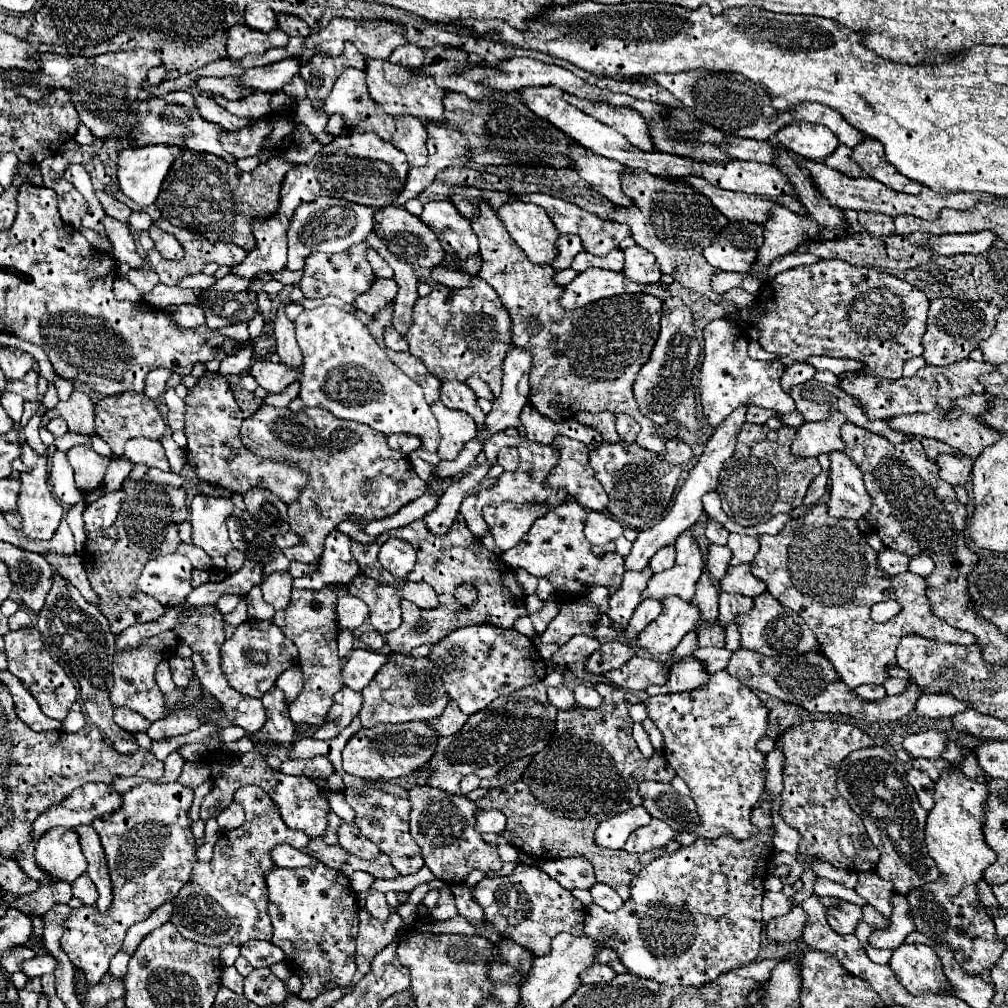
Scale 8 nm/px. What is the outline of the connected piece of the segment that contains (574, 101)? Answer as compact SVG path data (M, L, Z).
M564 93L564 99L570 105L584 111L586 115L590 115L590 117L598 119L600 123L622 133L634 147L638 147L642 151L654 151L654 143L652 143L648 125L640 117L640 113L634 111L632 107L614 107L608 103L592 103L592 101L568 95L568 93Z

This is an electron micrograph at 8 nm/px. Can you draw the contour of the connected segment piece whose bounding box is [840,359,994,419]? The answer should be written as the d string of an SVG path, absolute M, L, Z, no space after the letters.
M956 361L946 367L934 367L926 365L924 369L918 371L916 377L906 379L900 377L896 381L878 377L878 375L868 375L868 377L856 377L856 379L844 379L840 385L846 393L858 397L862 401L862 407L870 419L892 419L896 415L912 415L912 413L930 413L930 411L950 411L954 399L964 397L964 395L976 395L984 393L984 385L980 383L980 375L992 373L994 365L984 363L984 361Z

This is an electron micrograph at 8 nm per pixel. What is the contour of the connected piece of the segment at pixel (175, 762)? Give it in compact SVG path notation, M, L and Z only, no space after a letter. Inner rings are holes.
M176 749L176 751L172 751L170 755L168 755L168 759L164 761L164 775L160 777L160 781L162 783L172 783L172 781L176 781L178 777L180 777L180 773L182 773L182 767L184 767L184 757L180 755L180 751Z

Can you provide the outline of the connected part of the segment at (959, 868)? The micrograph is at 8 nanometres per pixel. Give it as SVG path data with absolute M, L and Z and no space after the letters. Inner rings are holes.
M956 765L952 771L942 773L934 791L936 805L928 813L928 823L926 823L926 847L928 847L928 855L938 865L940 879L936 879L936 883L926 883L924 887L912 887L912 891L908 891L906 895L912 907L912 921L916 925L916 931L928 935L934 943L948 943L960 967L966 973L974 973L974 975L982 975L984 971L990 971L990 967L996 965L1002 951L1006 949L1004 937L996 935L994 921L988 917L984 909L980 909L980 897L978 897L978 881L982 881L984 877L982 871L986 871L988 865L992 865L992 861L996 859L996 853L988 847L982 835L982 823L984 823L982 805L986 801L986 795L988 795L986 783L982 779L978 781L968 779Z

